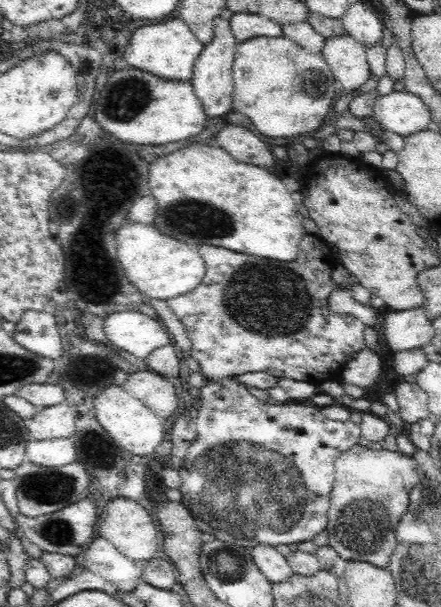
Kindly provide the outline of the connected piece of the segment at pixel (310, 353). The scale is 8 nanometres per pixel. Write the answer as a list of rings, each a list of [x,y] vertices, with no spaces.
[[[311,217],[304,219],[303,227],[308,234],[300,242],[297,258],[287,262],[237,254],[222,246],[197,248],[206,266],[201,284],[187,294],[169,299],[167,304],[193,343],[188,354],[199,362],[206,381],[219,382],[245,372],[266,372],[278,379],[290,378],[316,386],[325,381],[340,382],[339,366],[365,347],[365,324],[353,316],[337,315],[327,307],[327,296],[336,286],[331,279],[335,266],[331,246],[321,239],[319,226]]]

